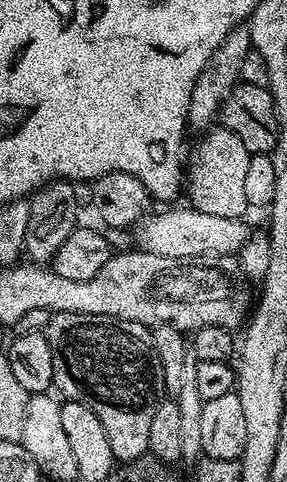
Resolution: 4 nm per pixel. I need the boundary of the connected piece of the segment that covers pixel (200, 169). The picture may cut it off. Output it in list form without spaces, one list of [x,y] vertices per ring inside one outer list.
[[[219,127],[210,130],[195,151],[191,161],[191,173],[187,175],[187,185],[191,187],[192,206],[203,211],[204,214],[218,215],[224,218],[242,218],[249,209],[244,188],[248,164],[252,157],[239,137],[229,129]]]

